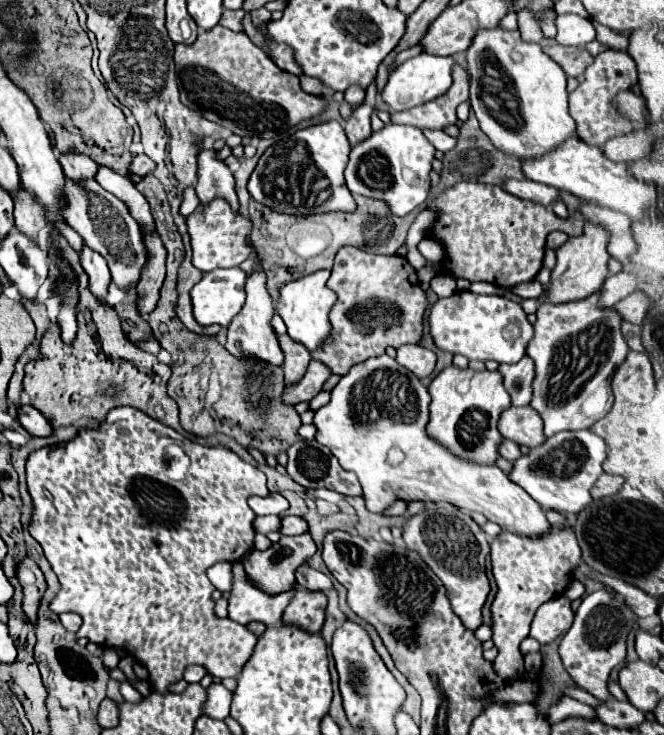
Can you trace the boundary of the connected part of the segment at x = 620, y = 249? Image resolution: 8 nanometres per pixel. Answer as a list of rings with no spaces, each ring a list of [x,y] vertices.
[[[582,202],[578,210],[584,216],[584,220],[602,226],[608,232],[608,246],[606,246],[608,254],[626,264],[630,254],[636,250],[636,242],[630,234],[630,218],[616,210],[600,208],[588,202]]]

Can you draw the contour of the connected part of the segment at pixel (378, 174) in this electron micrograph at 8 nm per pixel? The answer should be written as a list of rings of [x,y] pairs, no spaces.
[[[396,124],[384,126],[382,130],[372,132],[366,140],[352,146],[344,170],[346,186],[352,194],[386,200],[392,214],[406,216],[428,198],[434,152],[434,146],[424,138],[418,128]]]

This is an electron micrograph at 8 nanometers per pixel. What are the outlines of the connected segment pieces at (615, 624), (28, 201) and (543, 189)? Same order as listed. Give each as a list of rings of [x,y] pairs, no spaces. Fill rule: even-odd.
[[[598,590],[582,598],[572,628],[562,636],[558,654],[560,660],[574,680],[576,686],[590,692],[600,702],[610,698],[608,692],[608,674],[616,664],[622,664],[626,658],[626,634],[636,630],[636,616],[626,608],[620,596],[614,596],[608,590]]]
[[[18,188],[14,192],[12,200],[14,200],[16,228],[20,232],[24,232],[28,238],[38,240],[38,232],[48,226],[48,220],[44,220],[44,212],[42,212],[40,204],[36,204],[36,200],[32,200],[32,196],[28,196],[28,192],[24,192],[24,188]]]
[[[504,180],[502,188],[516,198],[532,200],[532,202],[538,202],[542,206],[552,206],[552,202],[560,198],[556,188],[546,186],[546,184],[538,184],[532,180]]]

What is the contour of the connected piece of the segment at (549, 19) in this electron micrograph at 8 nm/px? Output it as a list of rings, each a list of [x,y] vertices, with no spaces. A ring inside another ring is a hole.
[[[554,8],[550,10],[546,10],[542,14],[542,20],[540,20],[539,24],[542,29],[544,38],[554,39],[557,34],[557,29],[555,25],[555,19],[557,17],[557,13]]]

